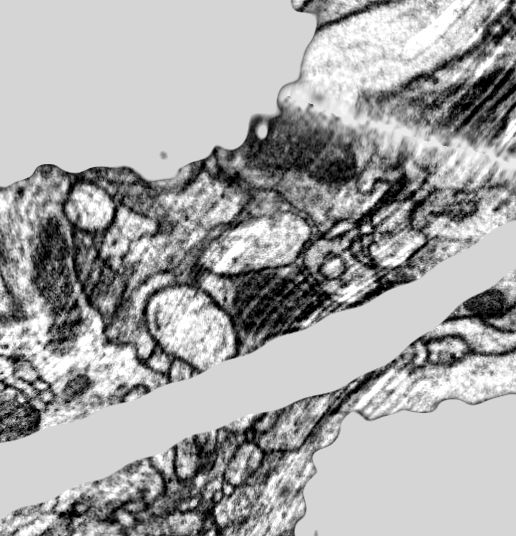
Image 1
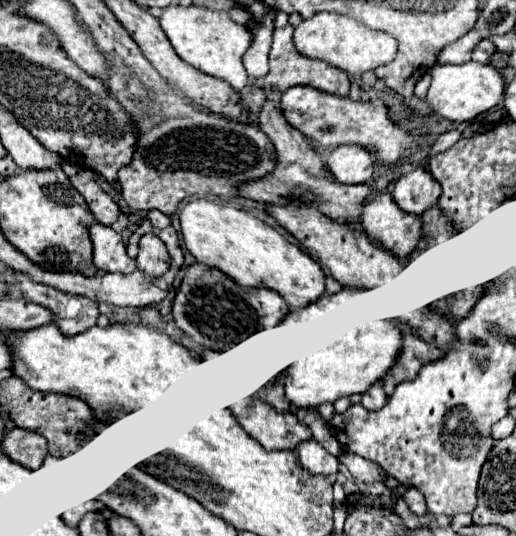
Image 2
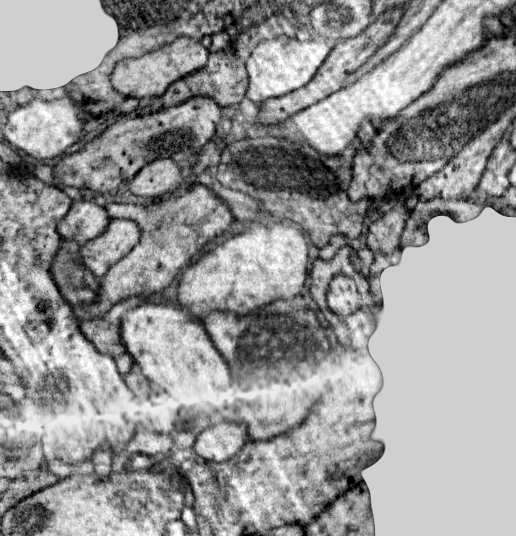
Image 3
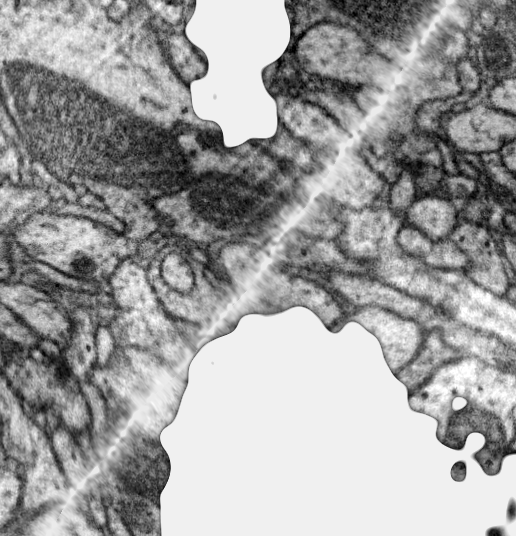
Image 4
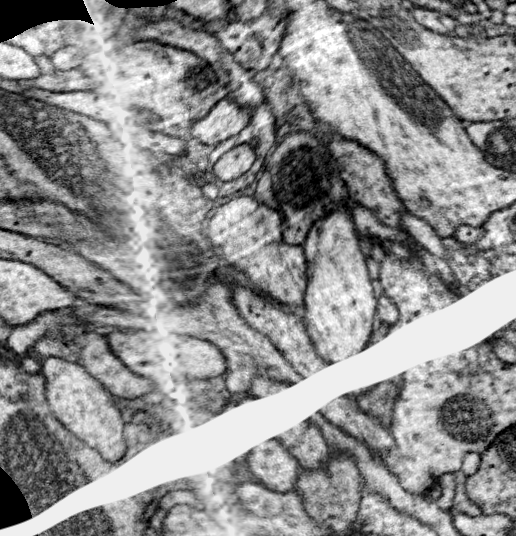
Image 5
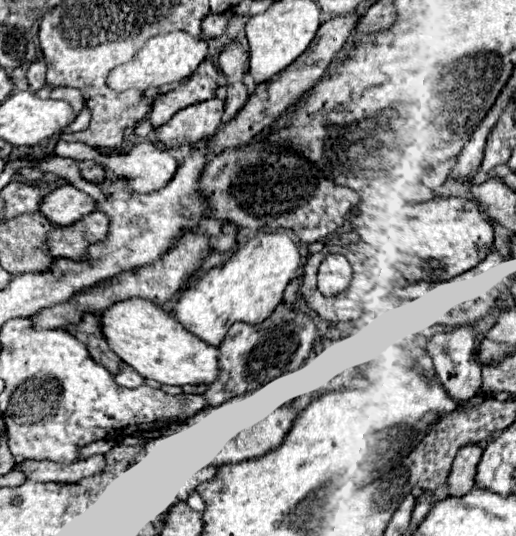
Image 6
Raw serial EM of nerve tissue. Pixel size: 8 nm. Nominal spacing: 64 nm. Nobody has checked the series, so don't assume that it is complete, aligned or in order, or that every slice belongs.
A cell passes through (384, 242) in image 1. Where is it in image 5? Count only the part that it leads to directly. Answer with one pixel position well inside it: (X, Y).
(222, 120)

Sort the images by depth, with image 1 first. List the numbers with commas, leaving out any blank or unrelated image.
1, 3, 2, 5, 6, 4

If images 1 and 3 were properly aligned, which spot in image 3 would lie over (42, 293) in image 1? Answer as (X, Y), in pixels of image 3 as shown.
(20, 282)

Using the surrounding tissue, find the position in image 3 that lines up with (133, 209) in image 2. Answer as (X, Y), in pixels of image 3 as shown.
(351, 241)

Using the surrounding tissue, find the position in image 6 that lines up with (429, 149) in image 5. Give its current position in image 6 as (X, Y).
(279, 506)

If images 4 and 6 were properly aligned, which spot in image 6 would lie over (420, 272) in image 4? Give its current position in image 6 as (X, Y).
(86, 256)

